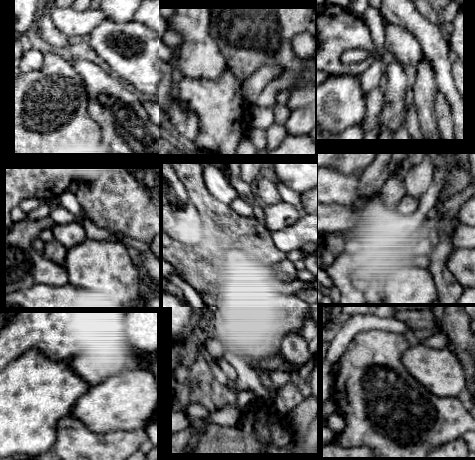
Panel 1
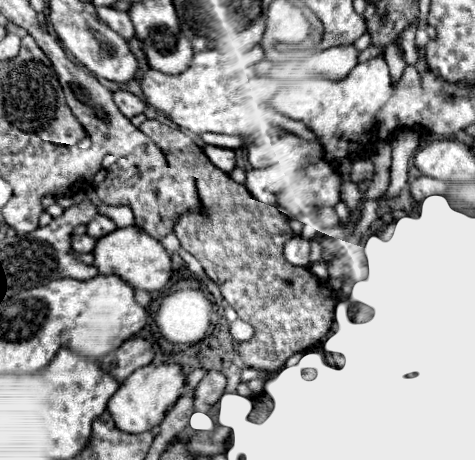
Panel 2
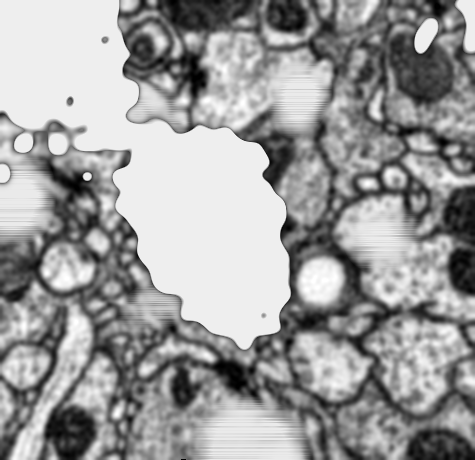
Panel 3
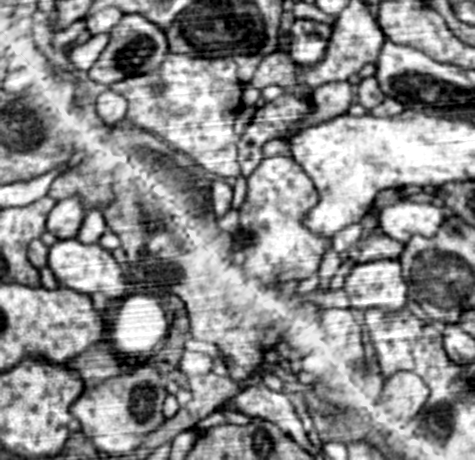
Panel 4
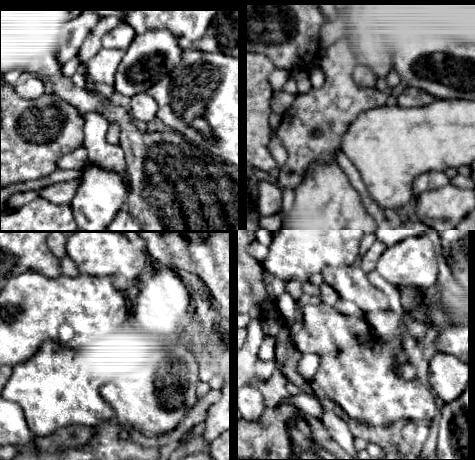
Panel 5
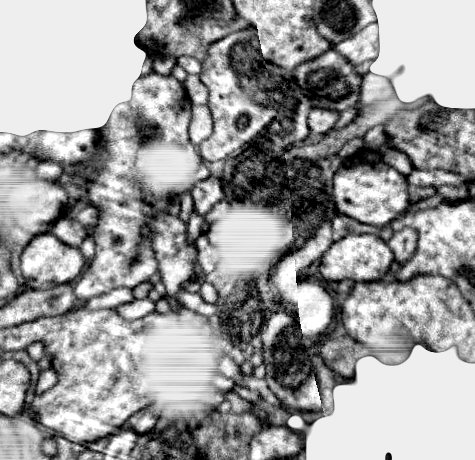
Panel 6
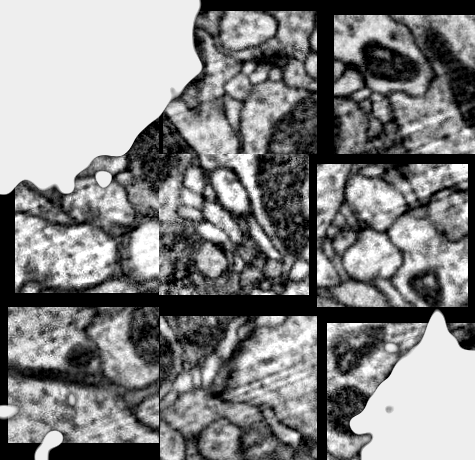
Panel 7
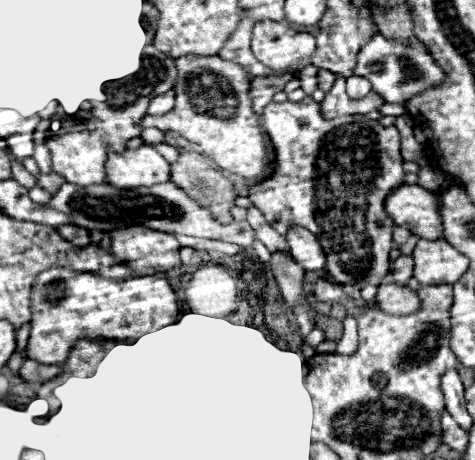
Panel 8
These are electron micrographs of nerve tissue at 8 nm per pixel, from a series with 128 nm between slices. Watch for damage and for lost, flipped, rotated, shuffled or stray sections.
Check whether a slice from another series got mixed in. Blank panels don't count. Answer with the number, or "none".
none

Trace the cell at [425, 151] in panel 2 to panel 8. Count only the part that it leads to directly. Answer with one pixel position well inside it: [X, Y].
[411, 206]

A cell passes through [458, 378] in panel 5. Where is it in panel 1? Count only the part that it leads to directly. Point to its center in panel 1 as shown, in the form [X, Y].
[438, 369]

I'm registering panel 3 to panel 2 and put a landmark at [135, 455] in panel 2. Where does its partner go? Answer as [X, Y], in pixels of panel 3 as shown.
[351, 425]

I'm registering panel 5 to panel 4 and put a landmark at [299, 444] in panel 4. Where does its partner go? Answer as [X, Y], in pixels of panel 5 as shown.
[326, 416]

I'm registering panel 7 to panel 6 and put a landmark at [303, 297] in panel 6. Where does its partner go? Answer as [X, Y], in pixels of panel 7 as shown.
[152, 245]

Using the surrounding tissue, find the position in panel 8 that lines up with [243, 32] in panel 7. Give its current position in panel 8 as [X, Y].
[282, 55]

